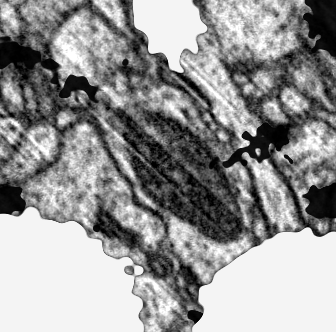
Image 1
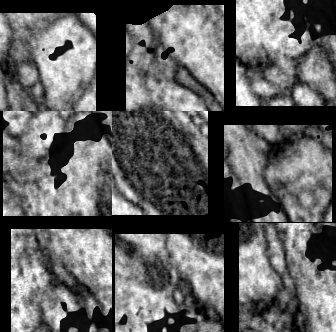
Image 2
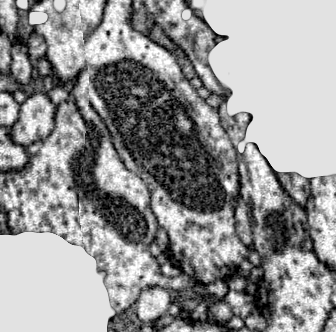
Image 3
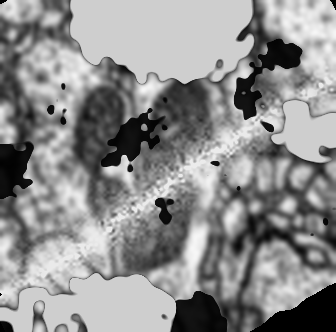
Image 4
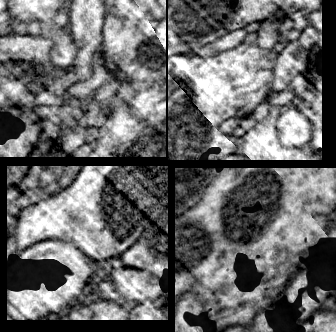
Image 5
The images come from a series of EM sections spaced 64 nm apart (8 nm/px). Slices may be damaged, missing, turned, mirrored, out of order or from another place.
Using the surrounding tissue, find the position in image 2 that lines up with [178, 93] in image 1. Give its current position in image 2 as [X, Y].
[194, 97]

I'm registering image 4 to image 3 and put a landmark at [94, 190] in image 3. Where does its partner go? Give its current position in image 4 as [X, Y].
[93, 156]

